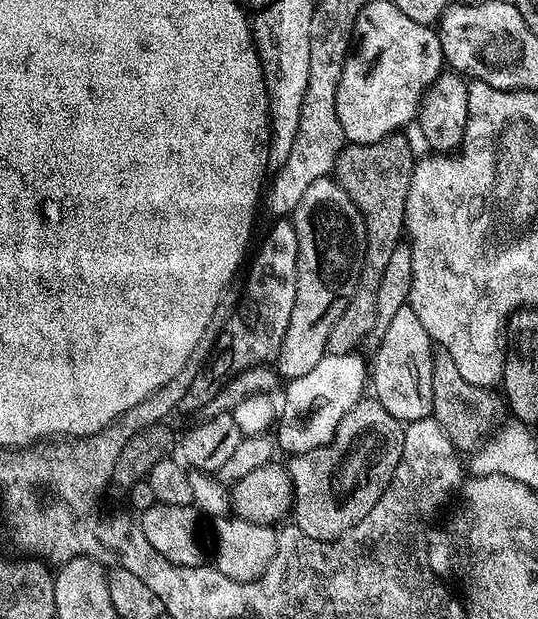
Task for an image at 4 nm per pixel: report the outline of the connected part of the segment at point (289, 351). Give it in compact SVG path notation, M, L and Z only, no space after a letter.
M325 177L308 185L304 197L300 197L300 205L296 205L292 222L296 229L296 245L300 245L296 305L292 305L288 333L284 333L282 348L276 360L277 374L286 381L302 377L304 373L312 373L312 369L316 369L316 365L321 363L326 355L328 333L332 333L332 325L340 321L340 313L348 309L362 279L362 268L366 258L366 226L362 212L358 210L352 197L348 197L348 193L344 193L344 189L333 178Z

